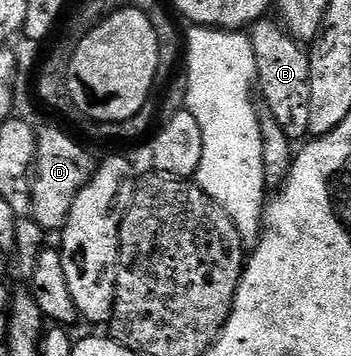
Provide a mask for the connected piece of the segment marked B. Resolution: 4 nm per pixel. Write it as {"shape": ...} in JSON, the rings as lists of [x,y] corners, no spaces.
{"shape":[[[260,19],[250,26],[249,36],[255,56],[258,92],[263,92],[265,108],[277,119],[281,131],[292,143],[299,143],[309,134],[309,63],[308,50],[296,41],[278,20]]]}

